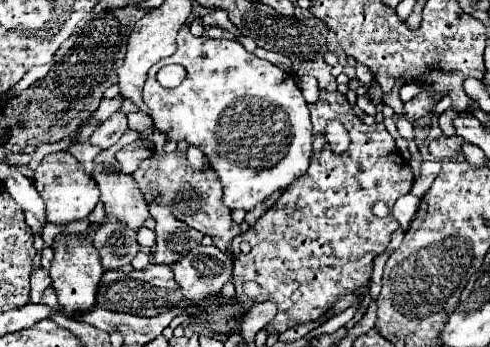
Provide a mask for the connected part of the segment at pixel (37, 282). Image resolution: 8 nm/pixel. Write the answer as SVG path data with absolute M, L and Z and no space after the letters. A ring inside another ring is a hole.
M38 266L36 270L32 270L32 276L30 276L30 302L40 302L42 298L42 292L44 288L50 286L50 276L48 276L48 270L44 270L42 266Z

